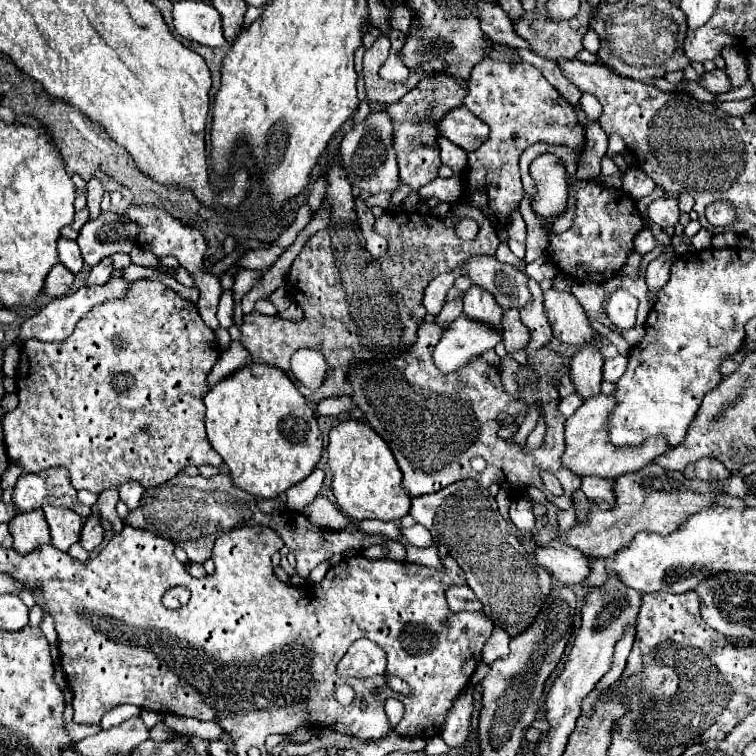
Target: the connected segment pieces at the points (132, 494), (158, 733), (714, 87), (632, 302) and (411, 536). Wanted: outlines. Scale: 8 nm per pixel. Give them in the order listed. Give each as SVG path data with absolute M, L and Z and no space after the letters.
M126 482L118 488L120 492L120 500L130 508L130 510L136 510L136 506L140 506L140 498L142 498L142 492L144 488L138 484L138 482Z
M158 722L152 730L150 730L150 738L152 740L166 740L166 738L172 738L174 732L164 724L164 722Z
M716 68L712 72L706 72L702 76L702 82L700 82L706 90L710 90L712 94L718 94L718 92L728 92L732 90L732 84L730 84L730 78L726 74L724 68Z
M622 288L610 294L610 298L606 300L606 314L610 322L622 330L628 330L634 326L636 310L638 310L638 298L634 298L630 292Z
M414 524L412 528L404 528L402 536L404 536L404 542L408 542L412 546L418 546L418 548L432 546L432 534L420 524Z

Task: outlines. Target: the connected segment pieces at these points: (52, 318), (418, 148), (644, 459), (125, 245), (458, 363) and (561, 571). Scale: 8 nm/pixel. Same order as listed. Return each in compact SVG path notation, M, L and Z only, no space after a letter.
M114 278L114 280L110 280L108 284L90 286L90 288L80 288L80 290L76 290L74 294L56 298L56 300L52 300L46 308L42 308L36 316L28 318L28 320L22 324L18 342L24 342L24 340L28 340L28 338L36 338L36 340L42 340L42 342L66 340L66 338L72 334L76 322L78 322L80 318L84 318L84 316L92 310L92 306L98 306L98 304L110 300L110 298L122 298L124 292L126 292L126 288L128 288L128 282L124 282L122 278Z
M436 74L420 80L418 86L412 88L408 96L400 98L396 104L384 106L384 110L394 120L394 128L396 128L394 148L398 156L400 178L414 190L430 184L438 176L438 168L442 162L436 144L436 134L438 134L436 122L440 120L440 116L444 116L444 112L460 106L464 96L466 96L466 82L462 84L462 80L458 82L456 78L450 78L446 74Z
M604 394L592 396L564 424L564 428L566 428L566 450L562 454L562 464L580 478L598 476L598 478L616 480L622 474L642 470L656 456L664 454L670 448L664 438L648 438L646 442L642 442L640 446L634 446L634 448L612 446L608 442L608 434L604 430L606 428L606 418L608 418L610 410L614 408L612 404L614 404L614 396L604 396Z
M102 212L96 220L82 226L78 236L78 246L82 260L88 266L96 266L102 258L114 252L130 252L136 244L138 228L124 220L116 212Z
M462 314L442 332L440 342L432 350L432 362L440 372L450 374L468 366L470 358L492 350L500 340L500 334L490 326L474 322Z
M554 540L544 548L536 548L534 554L536 562L562 584L582 584L588 578L592 558L562 544L560 540Z

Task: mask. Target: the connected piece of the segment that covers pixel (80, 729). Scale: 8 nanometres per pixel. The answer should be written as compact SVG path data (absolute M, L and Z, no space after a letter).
M70 722L70 724L66 724L66 730L68 730L72 742L80 742L82 738L88 738L92 734L98 734L100 732L100 726L84 726L84 724Z

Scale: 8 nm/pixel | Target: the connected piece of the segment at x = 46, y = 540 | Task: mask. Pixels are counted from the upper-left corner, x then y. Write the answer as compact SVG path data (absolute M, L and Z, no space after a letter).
M42 510L20 512L16 518L12 518L12 522L8 522L8 526L14 538L14 550L22 556L44 544L50 544L50 530Z

